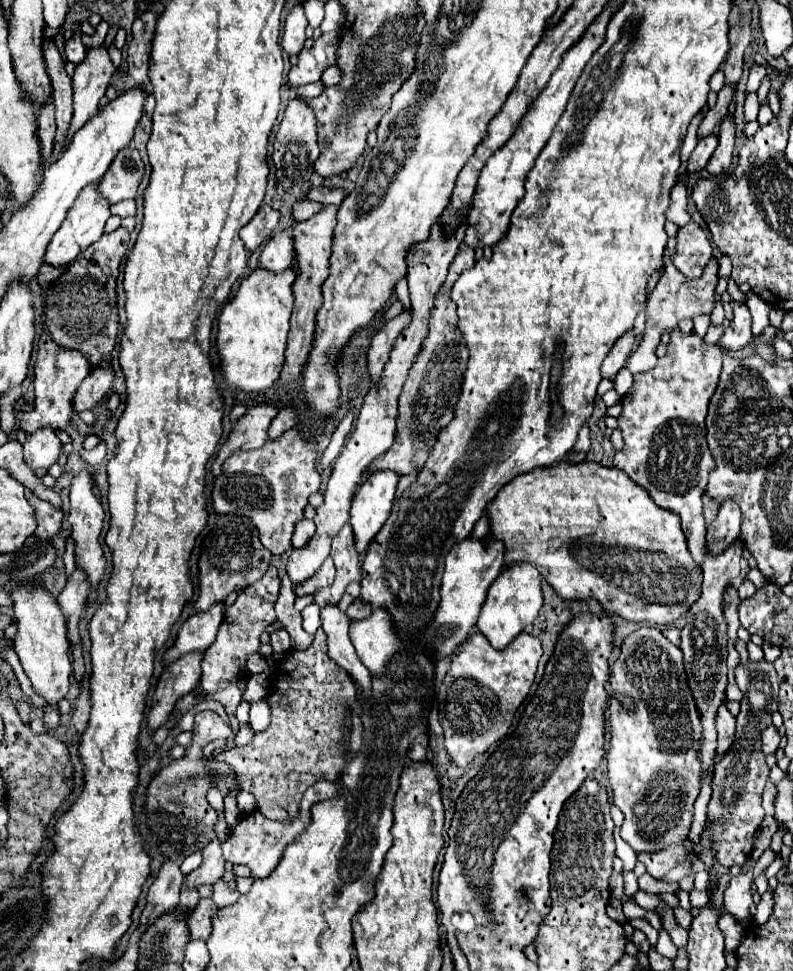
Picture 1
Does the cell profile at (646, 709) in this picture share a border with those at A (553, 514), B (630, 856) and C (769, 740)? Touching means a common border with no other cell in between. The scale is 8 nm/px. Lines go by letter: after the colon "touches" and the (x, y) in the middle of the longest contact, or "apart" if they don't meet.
A: touches (652, 625)
B: touches (627, 842)
C: apart

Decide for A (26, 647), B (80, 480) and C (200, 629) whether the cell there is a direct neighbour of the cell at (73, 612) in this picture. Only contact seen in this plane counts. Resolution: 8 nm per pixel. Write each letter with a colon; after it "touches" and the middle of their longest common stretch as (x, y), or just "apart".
A: touches (64, 619)
B: touches (88, 582)
C: apart

